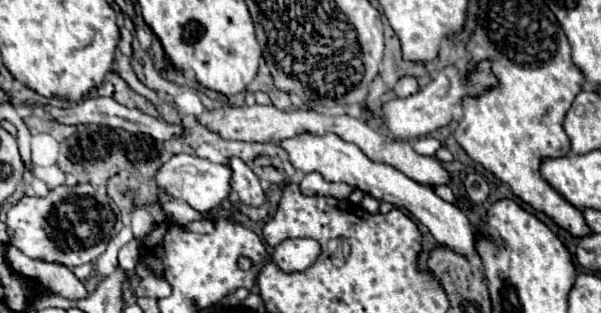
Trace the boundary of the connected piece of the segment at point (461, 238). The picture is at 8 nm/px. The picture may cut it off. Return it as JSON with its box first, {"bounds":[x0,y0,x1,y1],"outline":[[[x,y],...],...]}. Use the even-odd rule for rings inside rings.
{"bounds":[278,133,476,255],"outline":[[[300,133],[296,137],[278,141],[278,145],[288,153],[288,159],[294,165],[294,169],[298,169],[302,173],[316,171],[326,181],[348,183],[352,187],[362,189],[364,193],[372,195],[378,201],[388,201],[394,207],[408,209],[412,215],[416,215],[430,229],[430,233],[434,235],[434,239],[440,245],[446,245],[446,247],[450,247],[452,251],[456,251],[460,255],[474,255],[476,253],[474,251],[476,233],[470,227],[468,217],[456,205],[446,203],[430,187],[408,179],[406,175],[402,175],[400,171],[392,169],[390,165],[370,161],[360,149],[356,149],[356,145],[342,141],[338,135],[334,135],[334,133],[326,133],[326,135]]]}

